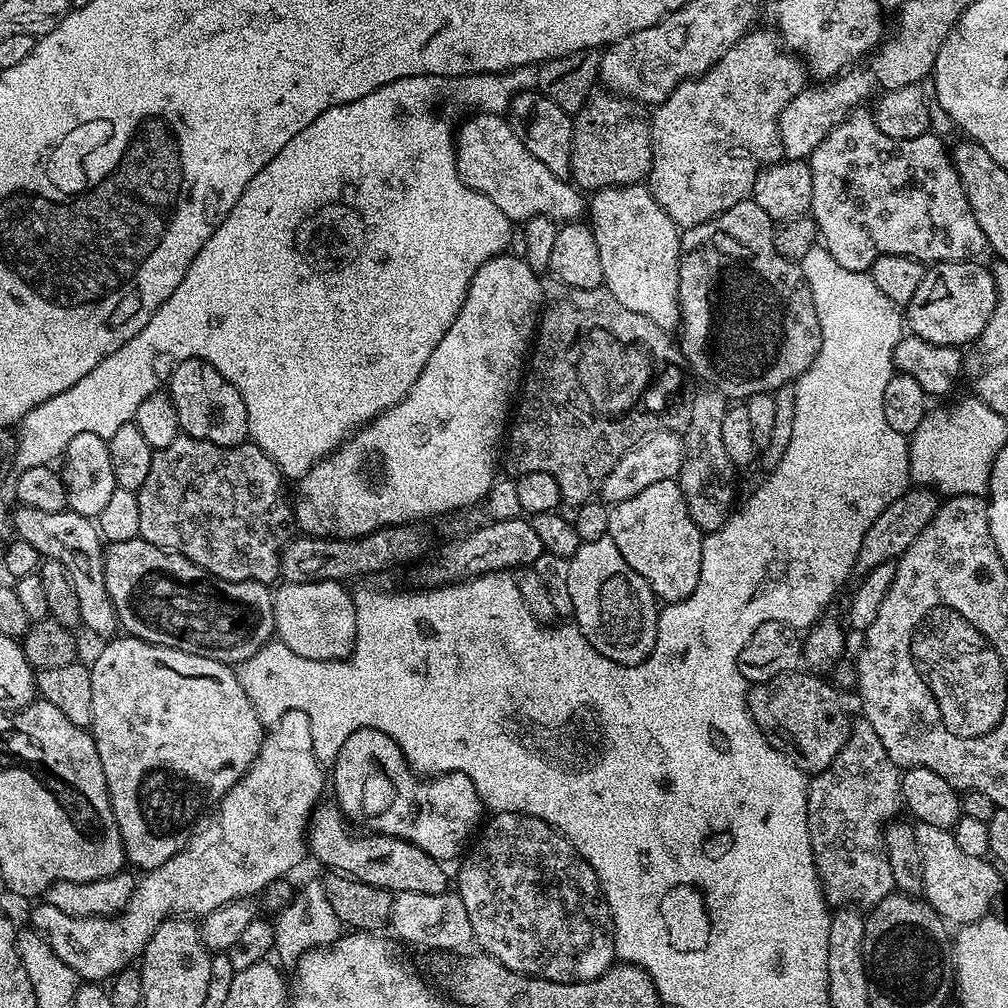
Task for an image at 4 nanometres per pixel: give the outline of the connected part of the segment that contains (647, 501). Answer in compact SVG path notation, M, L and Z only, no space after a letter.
M676 480L654 482L654 486L646 486L646 490L634 494L634 498L626 498L626 502L611 505L608 513L610 514L610 526L607 535L614 542L614 546L622 550L622 558L626 558L626 562L630 562L630 566L634 566L634 570L638 570L638 574L646 578L657 601L664 604L677 604L690 594L694 594L694 586L698 586L702 570L704 536L690 518L686 510L684 495Z

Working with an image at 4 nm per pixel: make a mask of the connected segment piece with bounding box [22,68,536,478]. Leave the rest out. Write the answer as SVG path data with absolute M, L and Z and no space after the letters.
M518 68L509 70L497 75L496 92L484 92L488 88L489 73L479 72L469 76L457 76L454 83L442 83L439 76L407 76L398 78L389 84L378 86L370 94L366 94L361 100L346 102L338 105L337 108L328 108L302 134L294 134L278 154L242 190L242 198L234 202L234 210L210 234L206 246L198 250L194 262L186 270L184 283L158 306L158 310L134 334L126 346L118 346L114 354L102 358L86 378L78 378L70 390L62 390L62 394L54 394L46 402L34 406L24 416L22 429L22 442L26 448L22 450L22 464L24 468L38 466L39 464L51 465L59 461L64 454L64 448L76 434L83 434L90 431L105 438L113 436L121 426L133 423L136 418L138 406L150 394L161 391L165 387L166 381L171 376L172 371L182 362L190 358L198 358L210 362L214 370L222 374L242 394L242 402L246 402L246 414L248 415L248 430L251 439L270 457L285 477L299 478L310 471L314 465L329 456L335 448L339 448L358 426L368 423L374 416L393 408L399 400L406 398L406 394L411 390L412 384L418 382L426 362L430 362L430 354L434 354L434 346L442 342L446 330L454 322L458 310L462 310L464 299L468 293L468 284L478 274L478 270L486 261L493 256L503 256L508 252L508 243L514 231L513 221L506 218L506 214L497 212L495 206L489 204L486 194L476 192L464 183L460 177L460 171L456 169L456 142L454 139L454 128L451 128L442 117L436 113L436 108L432 105L432 100L441 96L444 100L449 100L452 104L457 104L460 108L468 108L473 104L477 113L490 112L493 114L504 114L511 109L512 97L517 96L521 90L528 90L535 85L536 72L528 68Z

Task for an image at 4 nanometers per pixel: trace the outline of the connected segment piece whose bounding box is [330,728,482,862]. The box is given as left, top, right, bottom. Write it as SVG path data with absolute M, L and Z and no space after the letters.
M359 728L354 734L350 734L346 742L342 742L342 750L338 750L331 768L330 788L331 791L332 788L336 791L334 800L344 812L345 820L382 836L399 836L400 839L408 840L414 846L426 850L426 854L430 854L438 861L447 862L452 859L455 861L465 851L473 833L481 827L480 795L469 776L461 772L442 772L439 776L421 778L410 767L394 738L373 728Z

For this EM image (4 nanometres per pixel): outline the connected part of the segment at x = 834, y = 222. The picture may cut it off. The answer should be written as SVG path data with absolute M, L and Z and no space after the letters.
M857 110L852 112L822 142L812 151L810 163L812 165L812 177L814 178L814 198L812 199L812 211L810 216L816 222L816 230L823 247L838 262L838 266L846 266L846 270L855 272L868 272L872 263L879 256L909 256L921 262L939 262L941 260L966 260L971 261L980 251L985 251L986 241L982 234L982 226L974 219L974 210L970 210L970 202L966 202L966 194L962 190L962 182L958 178L958 170L952 164L949 145L944 145L933 134L925 134L909 140L895 140L886 134L882 134L876 125L875 115L871 111Z

